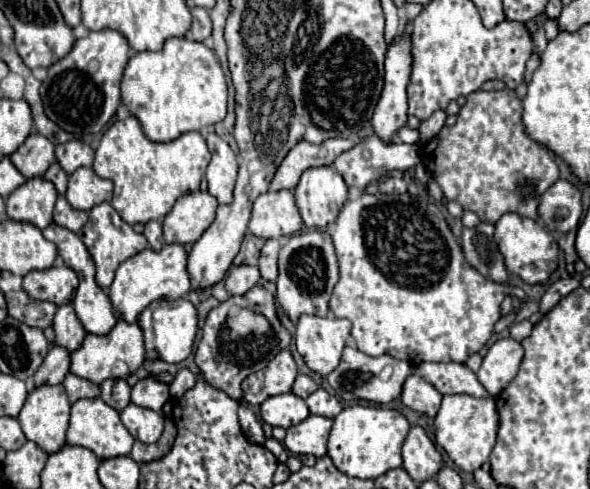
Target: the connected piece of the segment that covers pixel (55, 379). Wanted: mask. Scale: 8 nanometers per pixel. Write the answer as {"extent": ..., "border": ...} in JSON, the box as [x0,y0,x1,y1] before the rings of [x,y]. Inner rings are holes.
{"extent":[35,345,71,385],"border":[[[55,345],[53,349],[49,349],[39,371],[35,373],[35,385],[39,385],[39,383],[47,383],[47,385],[61,383],[65,373],[69,371],[69,365],[71,365],[69,351],[65,347]]]}

